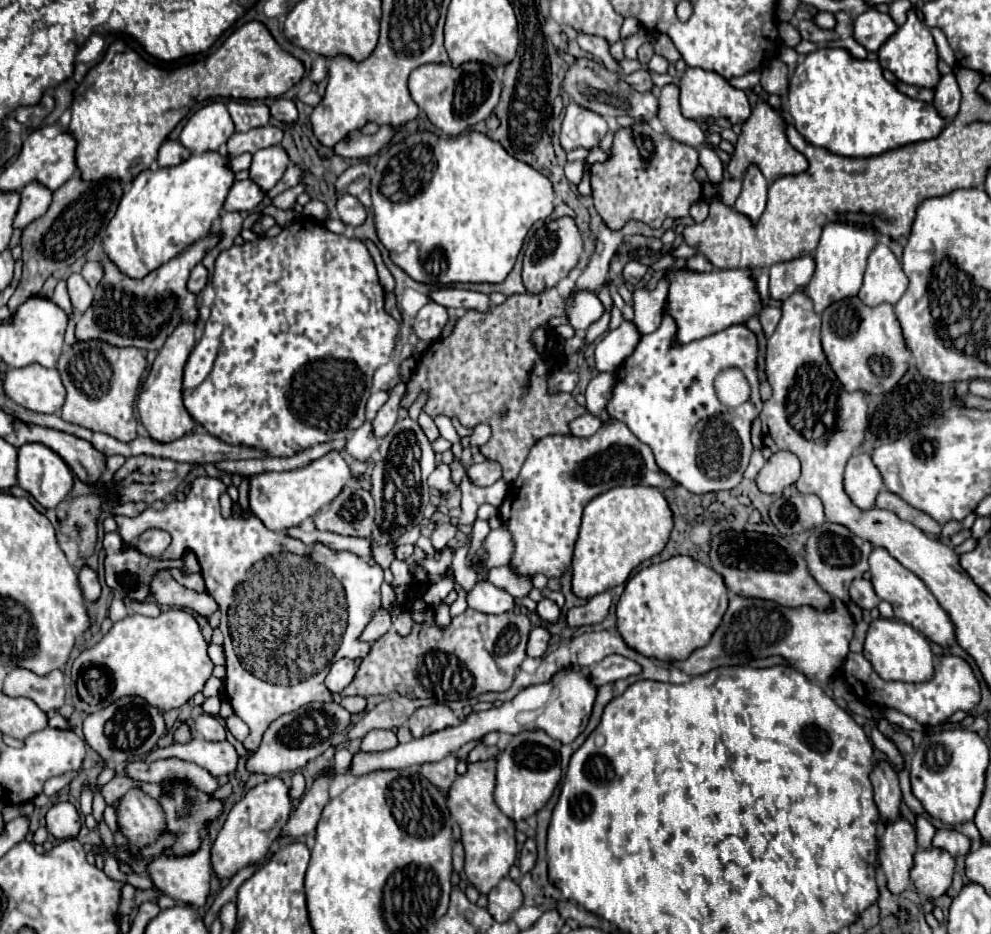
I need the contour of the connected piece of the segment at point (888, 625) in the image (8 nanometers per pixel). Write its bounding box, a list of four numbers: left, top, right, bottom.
[865,619,935,681]

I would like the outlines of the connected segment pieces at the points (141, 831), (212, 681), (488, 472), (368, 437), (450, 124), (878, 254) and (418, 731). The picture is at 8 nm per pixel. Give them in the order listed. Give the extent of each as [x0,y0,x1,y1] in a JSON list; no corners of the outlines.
[[117,789,165,853],[202,676,223,698],[467,461,501,487],[345,421,379,461],[409,63,503,135],[857,243,907,307],[409,703,461,737]]

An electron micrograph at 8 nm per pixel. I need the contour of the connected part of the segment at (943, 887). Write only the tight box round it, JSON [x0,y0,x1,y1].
[911,849,955,899]

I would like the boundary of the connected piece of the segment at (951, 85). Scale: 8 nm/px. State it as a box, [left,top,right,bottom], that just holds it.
[933,73,961,119]

